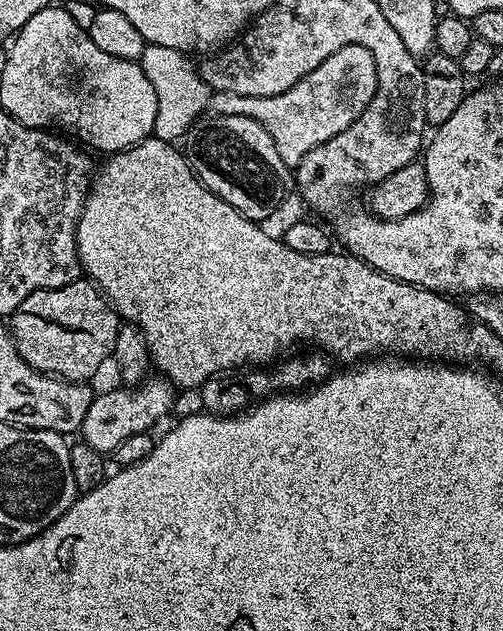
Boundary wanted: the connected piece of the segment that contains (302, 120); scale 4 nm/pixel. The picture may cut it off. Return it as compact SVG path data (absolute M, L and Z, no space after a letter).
M344 45L344 49L336 49L332 57L316 65L316 69L296 81L292 89L284 89L284 93L272 97L244 97L244 93L216 91L210 96L209 110L216 115L252 117L252 121L260 121L276 141L276 153L280 153L284 165L296 169L316 145L330 141L362 116L376 93L377 84L372 53L364 49L364 45Z

